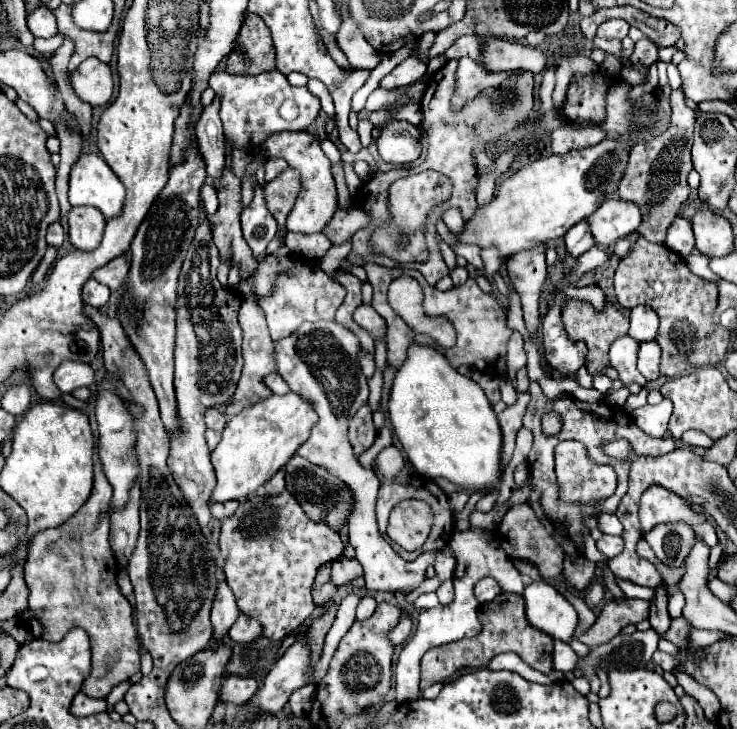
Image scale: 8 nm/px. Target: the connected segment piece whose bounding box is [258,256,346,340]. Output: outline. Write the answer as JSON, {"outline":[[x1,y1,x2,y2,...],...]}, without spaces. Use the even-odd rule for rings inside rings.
{"outline":[[292,256,292,268,286,274,280,274,274,282,274,288,268,296,258,296,258,306,266,314,268,330,272,340,280,340,298,330,298,326,306,320,334,320,338,306,344,302,346,290,342,284,332,280,316,260,308,260,302,256]]}

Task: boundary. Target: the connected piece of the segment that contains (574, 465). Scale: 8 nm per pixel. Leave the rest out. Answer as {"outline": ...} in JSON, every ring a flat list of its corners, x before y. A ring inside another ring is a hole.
{"outline":[[560,442,556,446,556,476,560,500,570,504,598,504,616,492,616,472,610,466,594,464,580,442]]}

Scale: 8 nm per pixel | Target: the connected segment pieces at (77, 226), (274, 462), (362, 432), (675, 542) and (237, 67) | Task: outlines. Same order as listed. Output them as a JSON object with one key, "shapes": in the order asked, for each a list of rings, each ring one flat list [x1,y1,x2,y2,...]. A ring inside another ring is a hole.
{"shapes":[[[78,206,70,210,68,226,68,236,74,248,94,250,102,240,106,218,102,216,102,212,98,212,98,208]],[[288,392,284,396,270,394,268,398,244,408,236,414,224,428,222,440,212,452,212,466,216,470,216,488,210,502,244,500,248,494,256,492,266,480,278,472,296,454,298,446,310,436,310,428,318,422,318,414,308,400,302,400,298,392]],[[366,402,350,420,350,430,348,430,348,440,354,448,354,454,360,456,362,452,366,452,374,440,376,440,376,426,372,422,372,408]],[[686,522,658,524,644,538,656,552,658,560,674,568,684,564,690,548,694,546,694,530]],[[250,14,238,36,240,44,228,54,226,70,230,74,260,74,274,68,274,46,270,30,260,16]]]}

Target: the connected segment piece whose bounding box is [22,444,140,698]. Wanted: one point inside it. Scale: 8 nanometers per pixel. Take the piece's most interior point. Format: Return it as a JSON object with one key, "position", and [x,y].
{"position":[70,571]}

